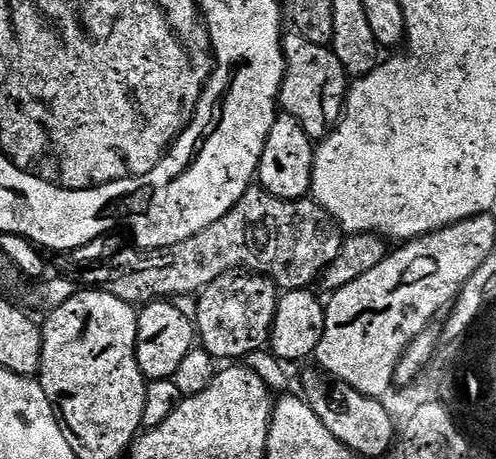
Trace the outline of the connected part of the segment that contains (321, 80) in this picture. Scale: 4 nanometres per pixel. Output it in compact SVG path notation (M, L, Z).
M298 33L284 34L283 56L287 72L279 94L280 108L303 126L312 141L322 141L343 117L349 90L347 70L330 47L313 45L313 41L305 41Z

